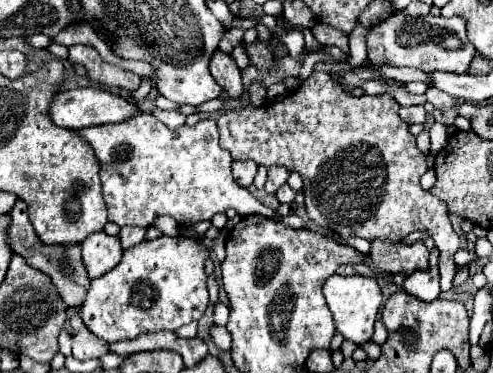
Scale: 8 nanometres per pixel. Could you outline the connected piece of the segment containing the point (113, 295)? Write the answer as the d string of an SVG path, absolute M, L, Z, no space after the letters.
M161 236L125 250L121 262L109 274L91 282L87 298L81 304L85 326L107 342L119 342L151 330L175 332L179 326L199 320L209 304L205 284L207 258L205 244L185 236Z

